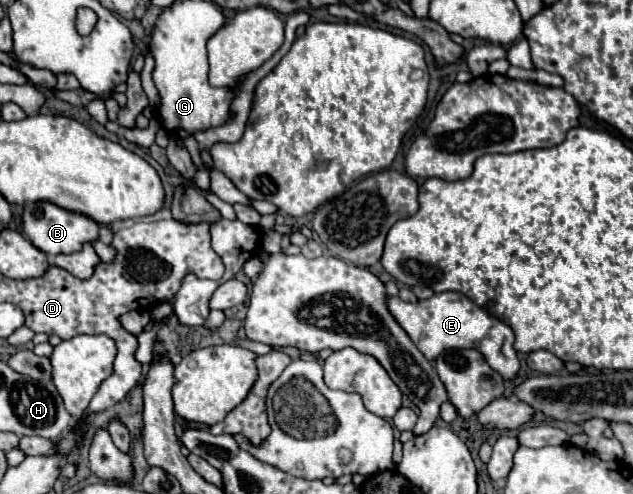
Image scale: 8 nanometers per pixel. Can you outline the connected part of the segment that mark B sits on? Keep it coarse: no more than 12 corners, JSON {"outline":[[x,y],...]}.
{"outline":[[53,202],[25,204],[23,232],[45,254],[73,254],[105,224]]}

